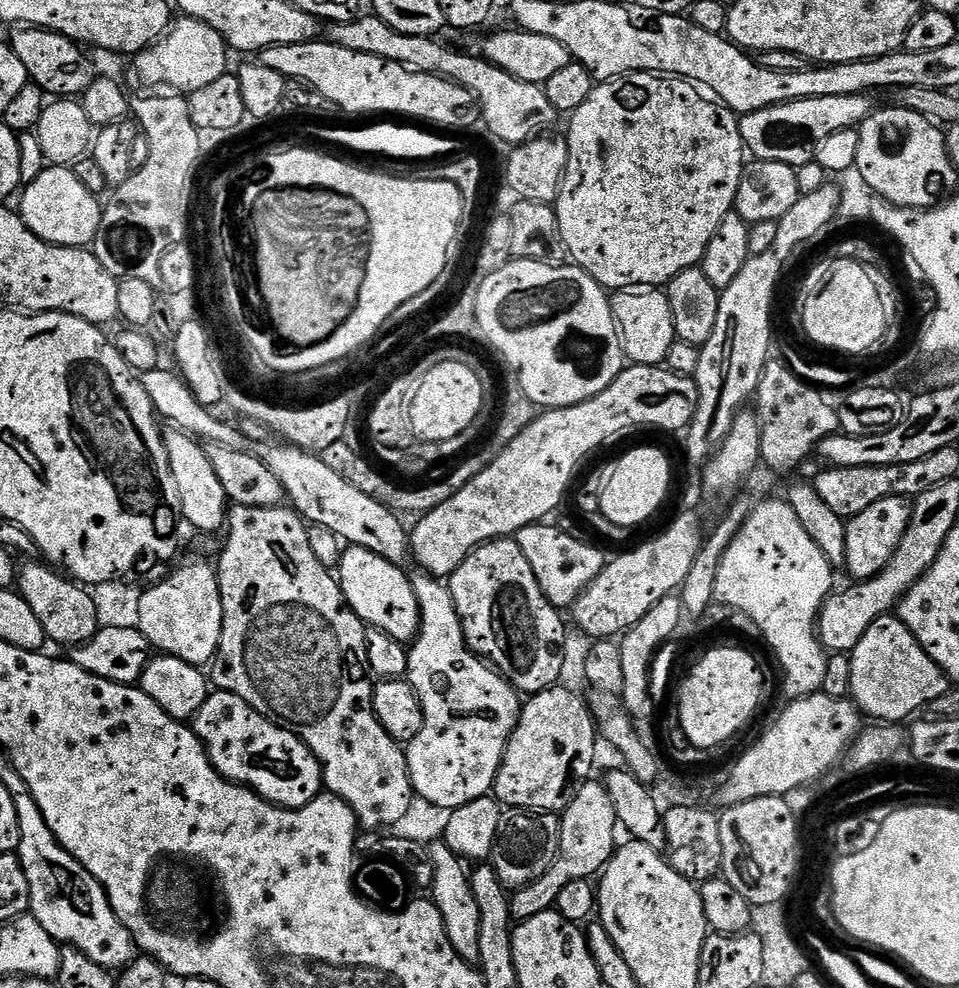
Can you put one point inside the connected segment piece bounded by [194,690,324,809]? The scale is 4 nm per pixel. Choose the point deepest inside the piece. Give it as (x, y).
(246, 748)

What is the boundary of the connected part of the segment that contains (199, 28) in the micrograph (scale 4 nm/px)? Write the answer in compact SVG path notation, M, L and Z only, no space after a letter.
M181 15L169 27L166 35L157 40L151 48L145 48L144 51L135 53L136 72L148 84L165 84L165 89L171 90L176 94L187 94L194 90L200 89L202 86L215 82L216 79L222 78L229 71L228 55L230 49L225 44L222 34L218 34L218 30L214 30L206 22L195 20L193 16Z

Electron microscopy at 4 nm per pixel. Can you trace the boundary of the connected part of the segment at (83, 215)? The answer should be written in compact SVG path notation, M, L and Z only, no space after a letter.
M48 166L34 182L23 185L19 193L18 211L26 226L38 238L48 244L63 248L82 248L91 245L98 234L101 201L82 182L78 182L75 171L68 166Z

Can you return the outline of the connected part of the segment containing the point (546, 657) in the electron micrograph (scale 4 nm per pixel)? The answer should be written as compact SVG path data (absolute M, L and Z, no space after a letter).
M515 539L490 540L454 570L450 587L469 650L492 665L521 694L545 692L564 672L564 620L542 594Z

